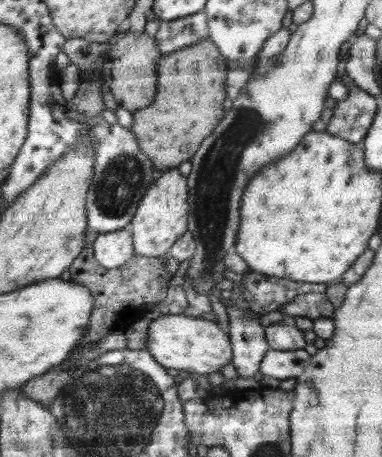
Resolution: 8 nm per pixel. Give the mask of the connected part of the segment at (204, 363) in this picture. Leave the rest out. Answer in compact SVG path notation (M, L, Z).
M184 313L153 315L153 321L148 327L146 337L147 350L151 356L175 372L188 371L198 376L219 373L233 359L233 346L230 344L228 333L219 323L214 323L203 317L190 317Z

